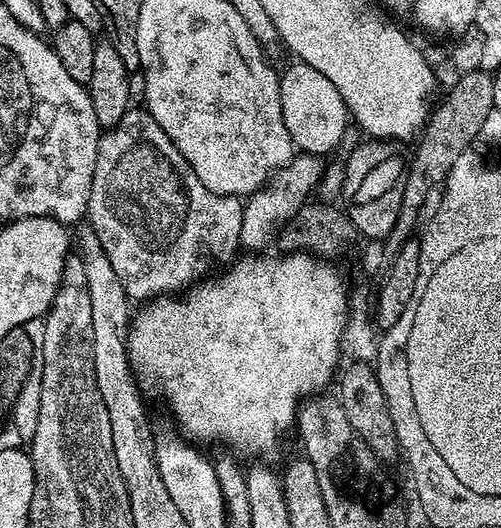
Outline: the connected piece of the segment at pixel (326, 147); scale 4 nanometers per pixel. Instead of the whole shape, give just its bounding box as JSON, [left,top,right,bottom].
[281,60,350,156]

